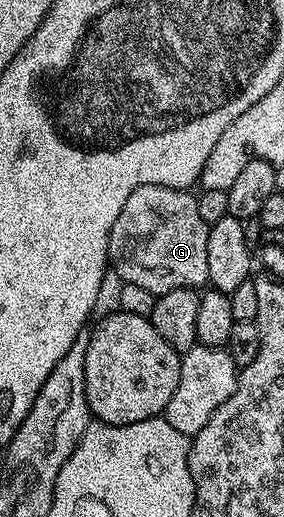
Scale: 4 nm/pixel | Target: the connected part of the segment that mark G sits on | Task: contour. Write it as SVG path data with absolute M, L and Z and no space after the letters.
M142 186L125 200L121 216L111 229L107 249L110 269L123 282L158 296L173 288L203 288L208 285L209 252L207 231L209 223L199 211L194 193L174 190L168 186Z

